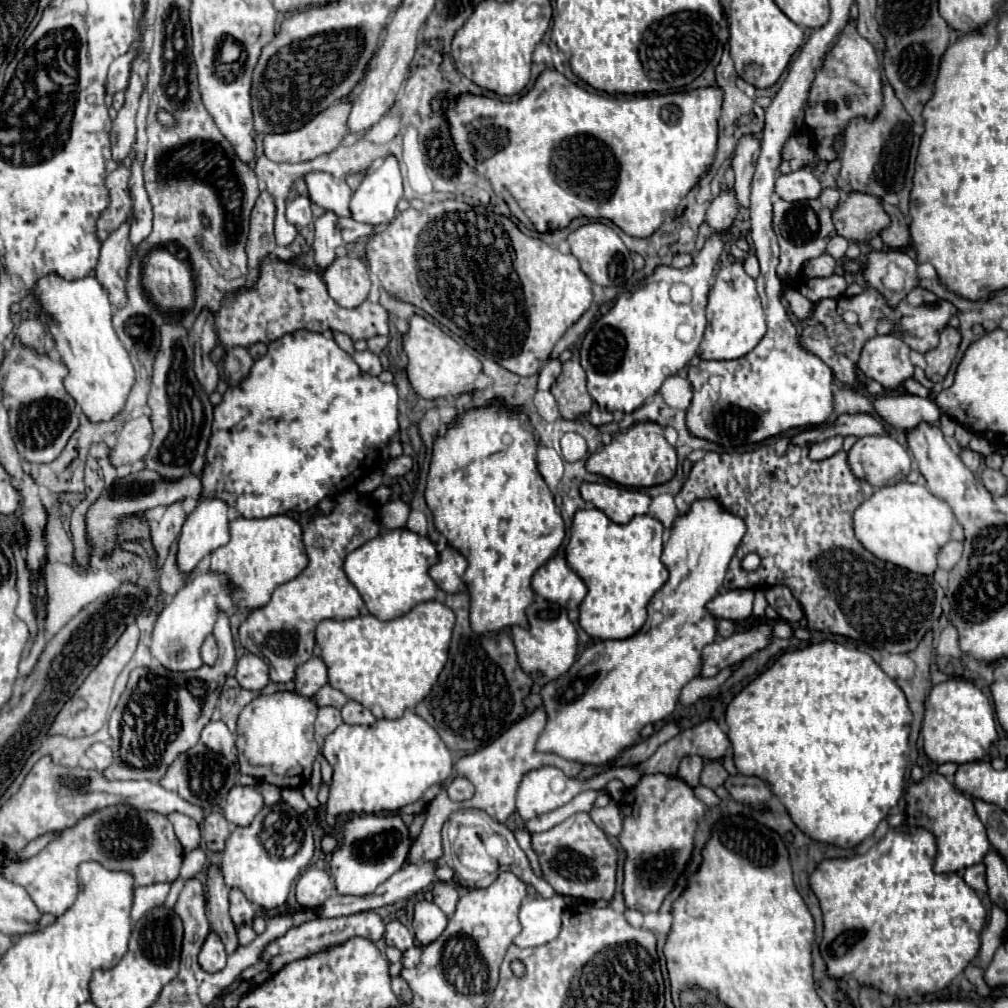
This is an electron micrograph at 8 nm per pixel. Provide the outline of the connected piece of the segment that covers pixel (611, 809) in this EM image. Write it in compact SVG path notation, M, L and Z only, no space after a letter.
M608 803L606 807L594 807L592 819L602 831L606 831L610 837L618 837L622 833L622 813L618 803Z

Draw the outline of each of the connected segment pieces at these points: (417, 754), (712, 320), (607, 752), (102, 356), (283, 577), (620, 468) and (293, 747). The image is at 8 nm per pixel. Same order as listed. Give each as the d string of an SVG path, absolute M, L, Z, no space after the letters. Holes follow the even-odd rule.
M406 711L400 719L380 719L372 725L348 725L342 723L334 733L324 739L324 759L332 765L334 777L328 797L328 823L334 823L340 813L380 813L396 811L402 805L414 803L432 785L442 785L452 775L452 755L440 735L414 711Z
M740 261L720 269L706 307L708 327L698 347L700 359L738 359L750 353L766 333L766 319L756 291L756 281L744 271Z
M716 497L696 499L688 513L676 517L668 541L664 545L662 561L670 571L670 579L648 603L648 619L644 627L630 639L624 641L598 641L588 647L570 671L548 685L542 687L542 699L548 713L548 725L538 741L538 751L554 751L570 761L608 765L626 747L632 747L638 733L648 723L658 723L666 719L678 701L680 689L700 675L704 659L702 649L716 639L716 617L708 611L708 601L712 601L726 577L728 563L736 553L742 537L746 533L746 523L742 517L730 513L722 507Z
M48 275L38 281L34 293L50 315L48 329L54 335L56 349L70 371L64 379L66 391L92 423L114 419L124 409L136 379L130 355L112 327L112 307L106 287L96 277L66 281L58 275Z
M274 515L266 519L234 519L230 521L230 541L212 553L212 571L226 573L238 591L234 601L240 607L258 609L270 601L278 585L288 583L308 565L308 555L302 543L302 529L298 521L288 515ZM242 589L242 593L240 593Z
M652 421L636 423L626 433L616 433L612 443L592 453L586 461L588 471L612 479L621 487L636 487L636 489L668 483L676 473L676 465L678 465L676 449L666 441L662 427Z
M292 691L260 695L248 703L240 713L236 729L240 771L280 787L290 787L294 777L298 777L298 787L304 785L312 775L312 765L318 755L318 745L314 739L316 711L318 705L312 699Z

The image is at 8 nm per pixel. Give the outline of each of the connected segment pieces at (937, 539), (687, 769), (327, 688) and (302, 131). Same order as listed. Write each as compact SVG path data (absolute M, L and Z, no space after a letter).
M900 481L874 491L852 515L856 539L878 559L914 573L932 575L936 555L950 541L954 513L946 501L934 497L928 487Z
M686 755L686 757L682 757L682 761L680 761L680 767L678 767L678 777L686 783L686 785L690 785L690 787L696 787L696 785L700 785L698 783L698 775L700 775L700 771L702 771L702 757L698 757L698 755Z
M324 685L314 699L316 699L316 703L318 703L320 707L332 705L332 707L336 707L336 709L342 709L342 707L346 705L346 701L348 701L348 697L346 697L342 691L334 689L332 685Z
M352 101L334 103L334 107L328 107L326 111L322 111L322 115L316 115L310 123L306 123L306 127L300 127L298 131L290 131L286 135L266 135L264 137L264 155L270 161L302 163L302 161L312 161L320 155L332 153L348 133L350 109L352 109Z

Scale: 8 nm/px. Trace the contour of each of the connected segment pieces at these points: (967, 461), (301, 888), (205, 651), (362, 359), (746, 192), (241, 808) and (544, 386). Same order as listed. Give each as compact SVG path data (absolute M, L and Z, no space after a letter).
M964 449L964 451L960 453L960 459L962 459L962 463L964 463L970 471L978 471L980 461L982 461L982 457L980 457L978 453L974 453L972 449Z
M308 867L296 883L296 901L298 905L314 907L334 895L332 877L320 867Z
M208 635L202 645L202 661L212 665L216 661L216 657L218 657L218 643L216 643L214 635Z
M366 349L366 351L356 351L352 357L354 357L354 361L362 367L362 371L366 371L366 373L370 373L370 375L380 375L380 371L382 371L380 359L378 359L378 355L374 355L370 349Z
M746 135L738 143L736 153L732 157L732 167L734 167L734 173L736 173L734 193L736 193L740 207L750 205L750 187L752 187L752 175L754 175L754 165L758 161L758 153L760 153L758 137Z
M236 785L230 789L230 795L226 799L224 815L232 825L250 825L254 815L264 807L262 795L254 787Z
M550 359L544 367L542 367L542 371L538 373L538 389L540 391L548 391L550 387L552 387L552 383L556 381L556 377L560 375L560 361L558 359Z

